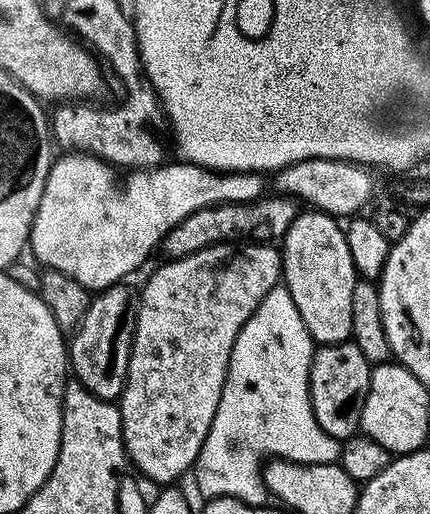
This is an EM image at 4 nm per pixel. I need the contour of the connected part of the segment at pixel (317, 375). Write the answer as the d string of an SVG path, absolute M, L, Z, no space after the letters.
M352 340L331 345L321 345L313 350L313 362L309 368L309 398L311 407L315 411L315 419L327 435L331 435L338 443L346 441L348 437L358 436L361 427L361 408L369 390L369 360L359 351Z

